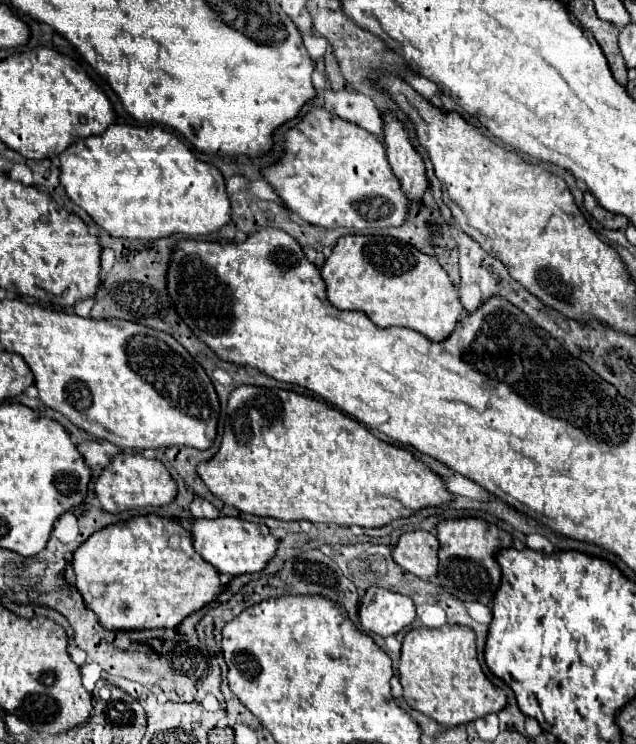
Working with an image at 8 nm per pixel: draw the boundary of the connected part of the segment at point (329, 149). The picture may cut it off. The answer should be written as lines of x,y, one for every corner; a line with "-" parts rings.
314,108
310,114
304,116
304,120
286,132
286,156
274,164
264,168
266,182
280,194
280,198
286,202
288,210
302,220
322,226
322,228
352,228
352,230
380,230
380,228
392,228
402,226
408,218
408,196
402,192
398,178
392,174
388,160
386,160
386,148
378,140
378,136
366,132
364,128
346,122
338,118
336,114

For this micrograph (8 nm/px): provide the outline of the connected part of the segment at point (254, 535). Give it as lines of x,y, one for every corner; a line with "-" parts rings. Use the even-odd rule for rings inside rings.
220,516
216,520
194,520
192,538
196,552
210,562
218,572
228,576
240,576
250,572
262,572
266,564
276,556
280,540
264,524
246,522
240,518

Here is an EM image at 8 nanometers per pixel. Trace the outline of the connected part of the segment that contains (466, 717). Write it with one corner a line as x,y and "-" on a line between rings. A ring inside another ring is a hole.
442,626
442,628
416,628
404,636
402,642
402,658
400,658
400,684
404,688
402,696
406,704
430,718
434,718
440,726
454,728
462,724
470,724
486,714
500,712
506,706
506,696
502,688
496,688
480,668
476,654
476,634
468,626

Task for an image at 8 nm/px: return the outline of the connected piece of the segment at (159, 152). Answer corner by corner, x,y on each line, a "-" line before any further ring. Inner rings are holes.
112,124
104,134
74,142
60,154
60,162
60,184
64,186
68,198
82,206
94,218
94,222
114,238
156,240
172,234
206,236
230,224
232,208
220,170
208,162
198,160
184,142
160,126
140,128

